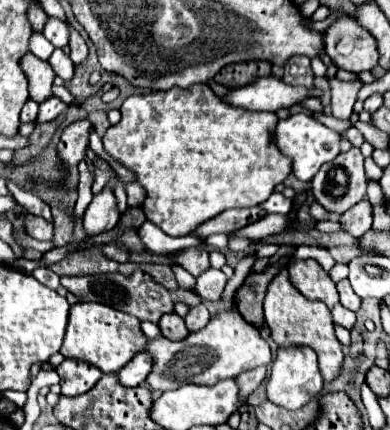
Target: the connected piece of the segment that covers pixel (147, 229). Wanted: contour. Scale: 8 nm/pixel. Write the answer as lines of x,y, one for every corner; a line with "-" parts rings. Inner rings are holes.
145,222
139,228
139,238
141,238
145,250
153,252
153,254
175,254
179,250
199,246
199,240
195,240
195,236
187,234
187,236
181,236
181,238
171,238
151,222

